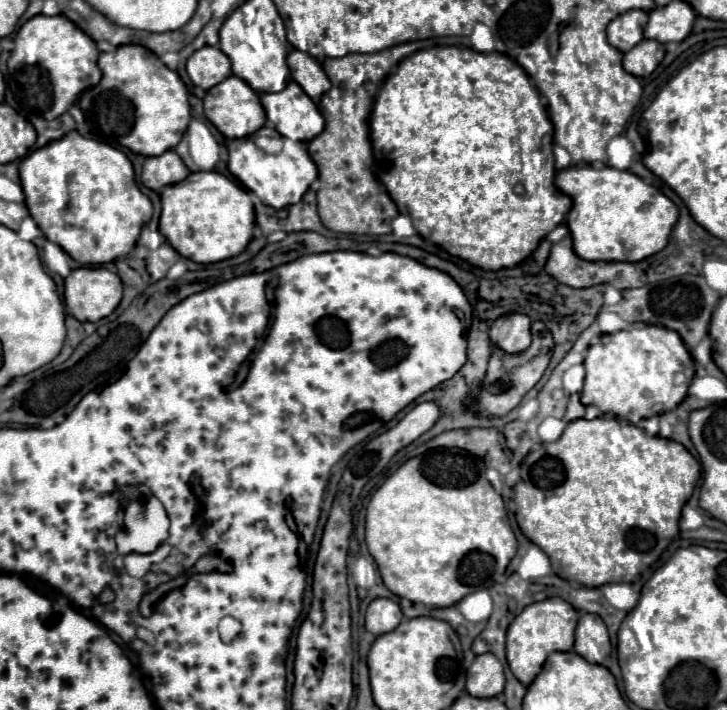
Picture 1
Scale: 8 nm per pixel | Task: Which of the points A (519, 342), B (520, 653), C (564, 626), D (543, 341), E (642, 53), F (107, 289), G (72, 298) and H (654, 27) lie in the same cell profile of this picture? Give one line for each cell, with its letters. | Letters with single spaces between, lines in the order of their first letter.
A
B C
D
E
F G
H

